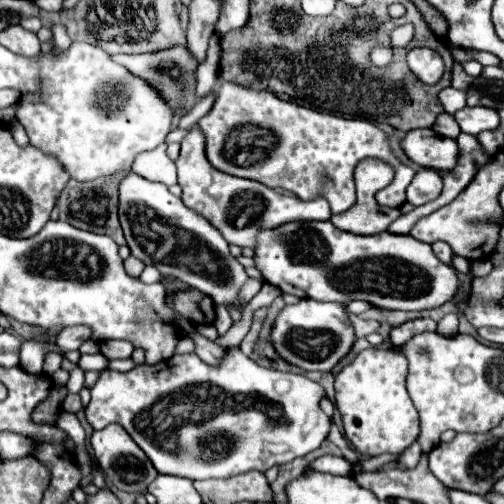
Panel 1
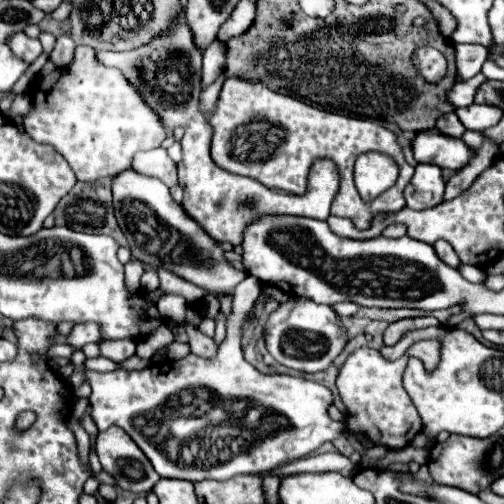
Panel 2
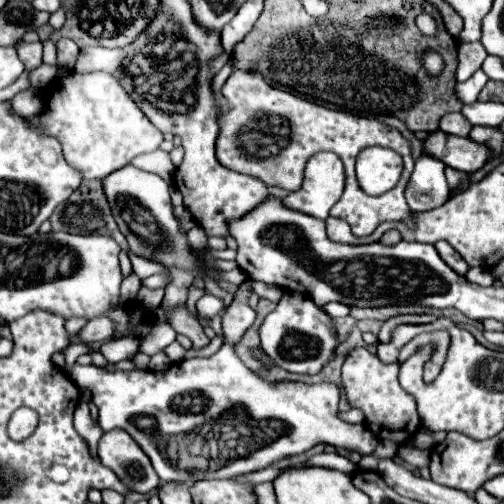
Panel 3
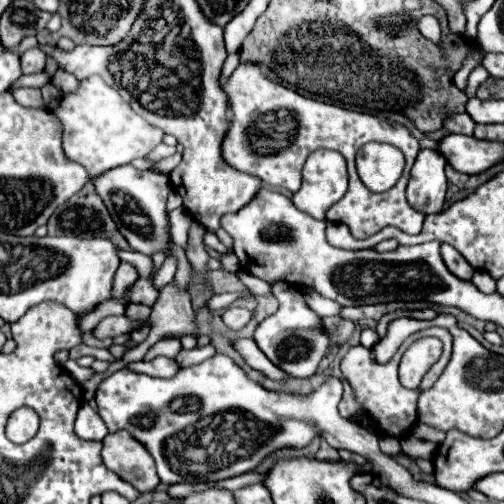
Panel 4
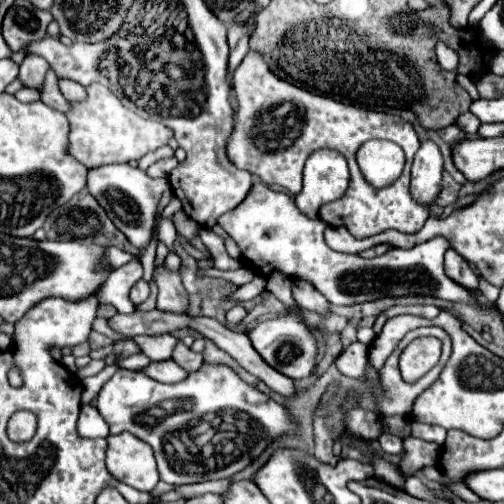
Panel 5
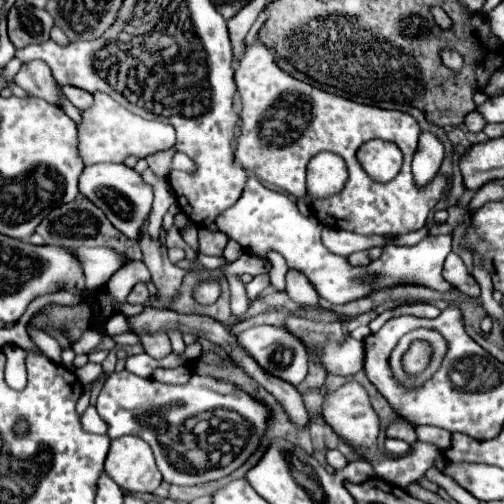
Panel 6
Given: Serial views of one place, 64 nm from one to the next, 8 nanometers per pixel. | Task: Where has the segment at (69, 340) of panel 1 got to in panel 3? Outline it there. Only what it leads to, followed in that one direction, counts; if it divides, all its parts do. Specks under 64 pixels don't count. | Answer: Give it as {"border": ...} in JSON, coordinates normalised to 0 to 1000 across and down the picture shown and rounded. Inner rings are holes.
{"border":[[[190,631],[171,643],[171,651],[159,659],[159,671],[167,679],[206,679],[226,667],[226,643],[214,631]]]}

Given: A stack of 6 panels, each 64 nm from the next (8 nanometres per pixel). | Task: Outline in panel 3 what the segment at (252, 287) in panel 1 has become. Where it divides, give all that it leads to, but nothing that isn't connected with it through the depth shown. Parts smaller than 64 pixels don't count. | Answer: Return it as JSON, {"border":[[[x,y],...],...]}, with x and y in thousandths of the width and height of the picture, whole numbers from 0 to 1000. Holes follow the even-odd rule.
{"border":[[[464,591],[464,599],[444,615],[444,627],[440,627],[440,639],[444,639],[444,667],[448,667],[448,683],[417,710],[385,710],[385,714],[365,714],[365,718],[353,718],[353,722],[341,722],[337,734],[329,738],[298,738],[298,734],[262,734],[262,738],[250,738],[250,734],[230,734],[230,738],[214,738],[214,734],[198,734],[187,724],[159,724],[147,722],[143,734],[139,734],[139,750],[155,762],[155,766],[175,766],[183,774],[183,798],[194,806],[194,841],[214,857],[214,853],[226,853],[226,849],[242,849],[250,853],[274,881],[278,889],[294,901],[294,909],[302,913],[306,921],[306,933],[313,937],[317,952],[321,956],[389,956],[389,952],[417,952],[417,948],[468,948],[476,940],[492,940],[492,937],[508,937],[508,933],[520,933],[528,925],[536,925],[540,917],[556,913],[556,909],[567,909],[567,905],[583,905],[583,901],[603,901],[611,897],[619,885],[643,877],[643,881],[655,881],[655,885],[667,885],[667,889],[690,889],[690,893],[702,893],[718,905],[726,901],[738,901],[750,885],[750,869],[730,853],[726,841],[690,841],[683,833],[671,829],[671,798],[675,798],[675,766],[671,762],[659,762],[659,758],[635,758],[635,762],[595,762],[595,758],[552,758],[552,762],[536,762],[528,754],[516,754],[500,734],[492,734],[476,710],[464,702],[464,679],[476,675],[476,667],[492,655],[492,647],[504,639],[504,627],[500,623],[500,611],[492,607],[492,595],[488,591]]]}

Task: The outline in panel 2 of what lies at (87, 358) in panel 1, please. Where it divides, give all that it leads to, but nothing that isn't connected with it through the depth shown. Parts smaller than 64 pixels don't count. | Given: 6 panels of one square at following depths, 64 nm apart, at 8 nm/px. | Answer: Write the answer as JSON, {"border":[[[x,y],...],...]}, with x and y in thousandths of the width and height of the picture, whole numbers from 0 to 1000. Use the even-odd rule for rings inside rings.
{"border":[[[206,706],[175,710],[167,726],[171,726],[171,730],[183,730],[183,734],[194,734],[194,738],[222,738],[222,734],[230,734],[230,730],[234,730],[228,718],[214,714],[214,710],[206,710]]]}

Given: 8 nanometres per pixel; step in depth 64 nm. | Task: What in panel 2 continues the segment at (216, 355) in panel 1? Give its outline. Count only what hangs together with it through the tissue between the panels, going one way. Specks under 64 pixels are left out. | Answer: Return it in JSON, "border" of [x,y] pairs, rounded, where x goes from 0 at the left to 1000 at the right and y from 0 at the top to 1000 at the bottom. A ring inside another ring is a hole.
{"border":[[[373,635],[361,639],[373,671],[377,671],[377,694],[389,702],[389,706],[405,706],[405,710],[421,710],[429,702],[429,683],[421,671],[405,667],[385,643],[377,643]]]}

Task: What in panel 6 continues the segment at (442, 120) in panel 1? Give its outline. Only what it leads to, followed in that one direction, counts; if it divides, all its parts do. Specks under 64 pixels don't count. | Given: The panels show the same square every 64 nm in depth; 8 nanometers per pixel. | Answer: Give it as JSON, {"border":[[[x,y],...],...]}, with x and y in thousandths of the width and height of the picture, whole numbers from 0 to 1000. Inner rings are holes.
{"border":[[[933,222],[929,230],[925,230],[925,238],[921,238],[921,250],[933,258],[933,262],[952,262],[960,250],[964,250],[964,238],[960,238],[960,230],[952,230],[952,222]]]}

